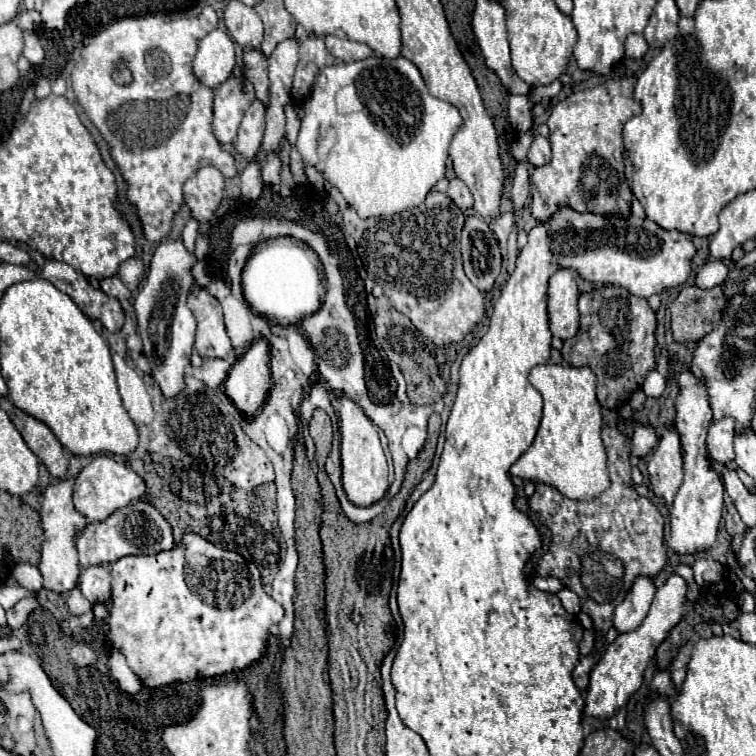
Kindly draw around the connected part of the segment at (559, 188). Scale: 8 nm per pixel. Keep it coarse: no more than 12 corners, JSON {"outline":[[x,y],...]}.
{"outline":[[633,79],[559,101],[531,215],[631,215],[623,125]]}

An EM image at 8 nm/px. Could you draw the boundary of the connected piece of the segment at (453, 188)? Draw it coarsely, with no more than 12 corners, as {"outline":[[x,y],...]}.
{"outline":[[461,179],[449,181],[447,195],[461,211],[473,207],[473,195]]}

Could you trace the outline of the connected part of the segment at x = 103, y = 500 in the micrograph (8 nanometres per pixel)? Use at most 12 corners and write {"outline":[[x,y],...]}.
{"outline":[[97,455],[77,475],[73,503],[103,521],[145,493],[133,469]]}

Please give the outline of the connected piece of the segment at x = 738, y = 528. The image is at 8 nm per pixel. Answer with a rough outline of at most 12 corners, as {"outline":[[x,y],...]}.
{"outline":[[735,507],[727,509],[725,527],[731,537],[743,535],[747,525]]}

